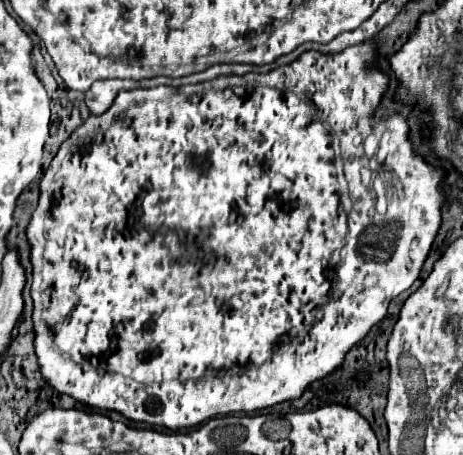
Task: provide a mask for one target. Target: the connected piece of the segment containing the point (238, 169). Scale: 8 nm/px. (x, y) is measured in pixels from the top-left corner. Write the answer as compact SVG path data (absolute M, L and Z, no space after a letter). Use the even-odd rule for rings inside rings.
M361 42L357 46L345 48L339 54L321 54L321 52L315 52L315 50L307 50L295 62L291 62L287 66L279 66L279 68L267 72L267 74L255 74L255 72L249 72L249 74L243 74L243 76L229 74L229 76L217 76L213 80L199 82L199 84L179 86L179 88L157 86L157 88L145 88L145 90L141 90L141 88L137 88L137 90L121 90L117 94L113 106L107 112L103 112L101 116L91 114L61 144L57 156L53 158L53 164L49 164L49 168L47 168L47 172L43 176L45 180L43 180L43 186L41 186L39 206L31 216L31 226L27 226L27 232L33 232L33 240L29 236L31 266L33 266L31 296L33 296L33 306L35 306L33 308L33 332L35 332L33 346L35 346L35 354L37 354L37 362L39 362L39 372L45 378L45 382L53 390L57 390L59 394L67 394L67 396L75 398L77 402L81 402L81 404L85 404L89 408L115 410L115 412L123 414L127 420L133 420L133 422L143 422L143 424L151 424L151 426L163 426L163 428L169 428L169 430L181 430L181 428L199 426L199 424L203 424L205 420L209 420L209 418L213 418L217 414L255 412L255 410L263 410L263 408L275 406L275 404L285 402L285 400L295 400L295 398L299 398L303 394L303 390L311 382L321 380L327 374L331 374L333 370L337 370L343 364L345 354L357 342L361 342L377 322L381 322L385 318L389 302L393 298L397 298L401 292L405 292L419 278L421 266L423 266L423 262L425 262L425 258L427 258L427 254L429 254L429 250L431 250L431 246L433 246L433 242L437 238L437 232L439 232L439 226L441 226L441 208L445 204L445 178L447 178L445 168L425 162L425 158L419 152L413 150L413 144L409 142L409 124L407 124L405 118L401 118L400 113L395 113L385 119L377 116L381 98L387 92L387 88L389 88L389 76L379 70L377 44L375 42ZM317 102L319 104L327 104L327 108L321 110ZM377 154L379 154L379 164L373 166L373 158ZM373 170L385 170L385 180L373 180ZM335 171L343 171L347 182L341 176L337 176Z

